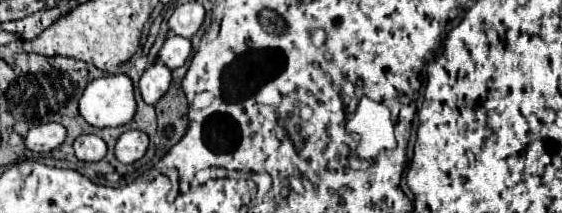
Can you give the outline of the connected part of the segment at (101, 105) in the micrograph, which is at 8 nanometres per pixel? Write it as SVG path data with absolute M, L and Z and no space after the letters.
M108 75L88 83L80 99L80 115L92 127L120 127L136 113L134 85L126 75Z

